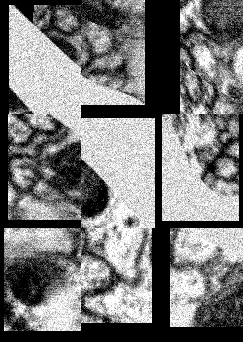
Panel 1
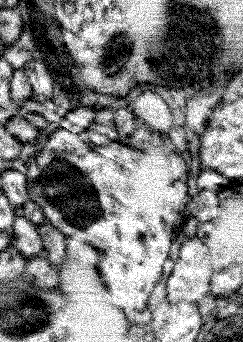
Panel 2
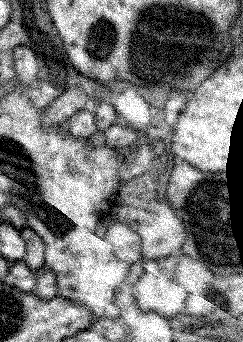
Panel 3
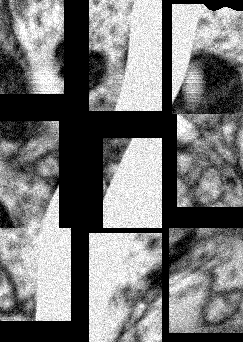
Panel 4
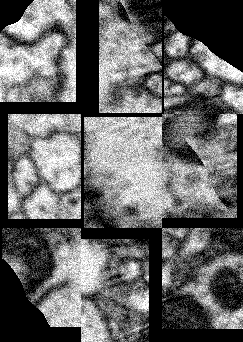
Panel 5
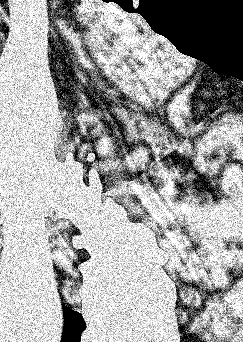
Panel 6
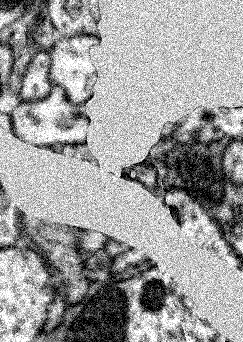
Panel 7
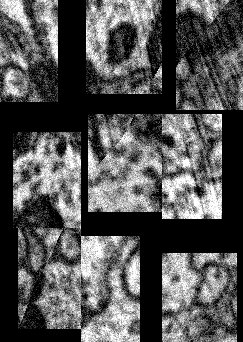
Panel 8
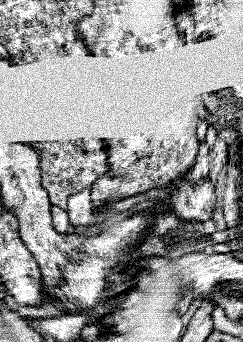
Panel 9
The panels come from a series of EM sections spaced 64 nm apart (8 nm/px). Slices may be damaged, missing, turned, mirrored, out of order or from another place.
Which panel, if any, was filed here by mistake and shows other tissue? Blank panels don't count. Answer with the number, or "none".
9

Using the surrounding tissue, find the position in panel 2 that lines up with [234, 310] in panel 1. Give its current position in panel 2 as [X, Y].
[227, 341]

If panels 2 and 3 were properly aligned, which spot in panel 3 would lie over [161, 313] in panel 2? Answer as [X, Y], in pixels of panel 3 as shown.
[132, 314]

